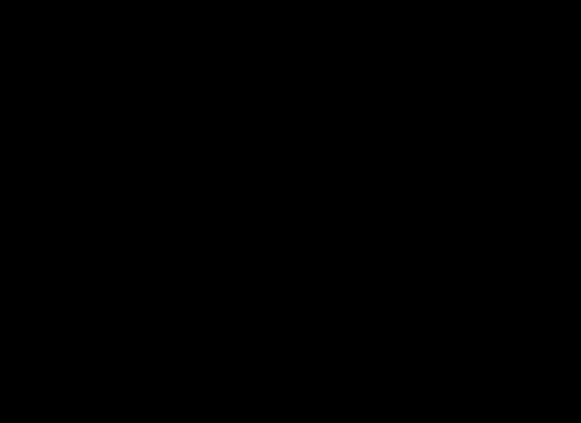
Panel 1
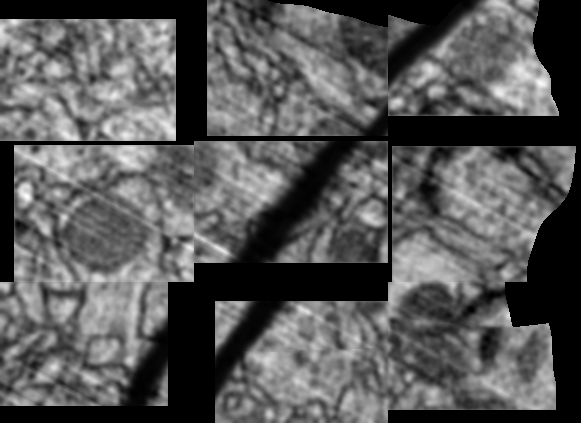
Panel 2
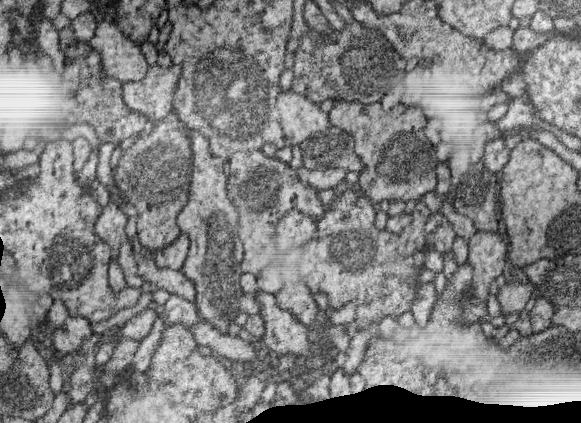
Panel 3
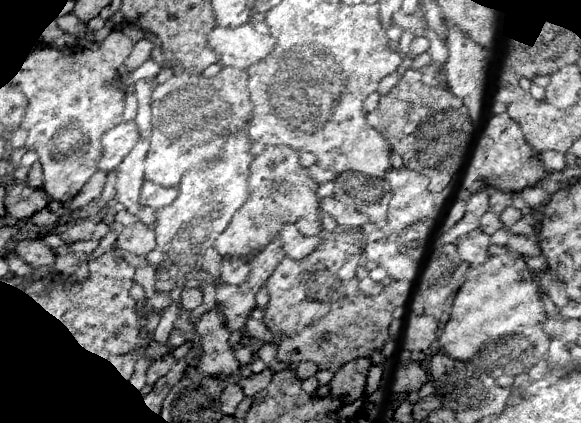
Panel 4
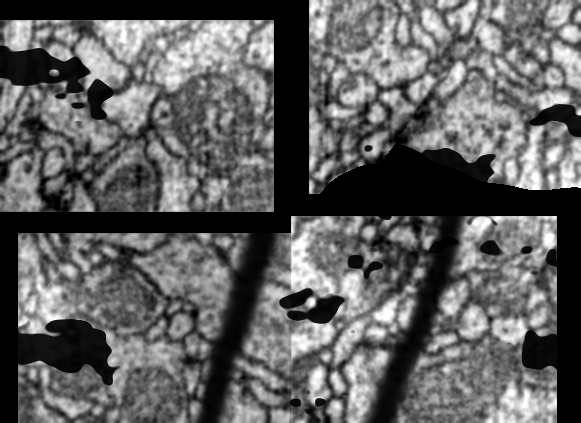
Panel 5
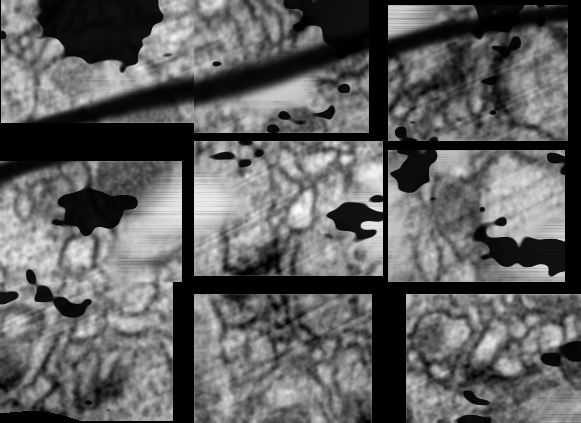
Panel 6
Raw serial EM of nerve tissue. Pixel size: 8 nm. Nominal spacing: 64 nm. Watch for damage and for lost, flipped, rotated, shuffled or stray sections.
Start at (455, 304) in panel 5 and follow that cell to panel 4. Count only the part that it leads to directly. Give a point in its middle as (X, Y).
(408, 376)

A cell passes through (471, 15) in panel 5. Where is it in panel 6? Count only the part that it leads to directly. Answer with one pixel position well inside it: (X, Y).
(140, 279)

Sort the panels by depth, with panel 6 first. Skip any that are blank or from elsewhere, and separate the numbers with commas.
6, 2, 4, 3, 5

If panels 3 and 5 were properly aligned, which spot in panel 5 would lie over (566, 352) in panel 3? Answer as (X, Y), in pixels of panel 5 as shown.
(498, 365)

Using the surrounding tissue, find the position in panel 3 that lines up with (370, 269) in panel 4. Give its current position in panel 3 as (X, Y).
(386, 209)

